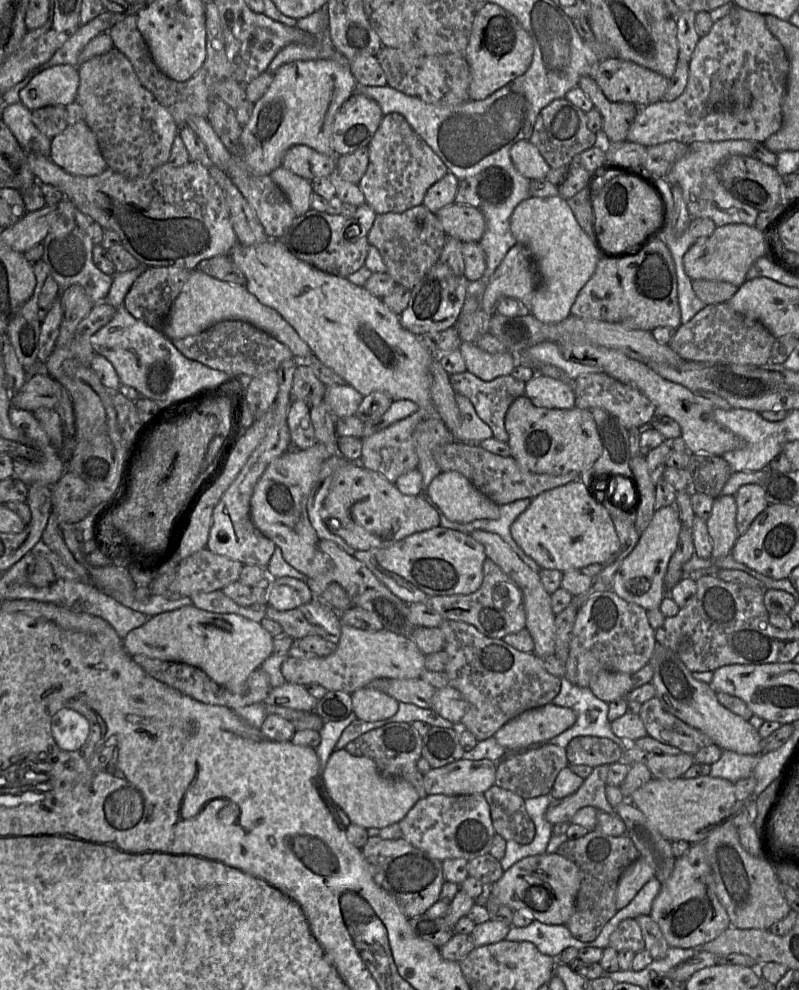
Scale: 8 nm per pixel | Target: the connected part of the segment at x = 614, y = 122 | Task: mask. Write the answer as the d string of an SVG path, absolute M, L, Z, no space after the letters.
M592 75L582 76L578 87L589 97L594 108L602 116L603 145L615 145L626 141L628 130L639 112L639 107L632 103L609 101Z

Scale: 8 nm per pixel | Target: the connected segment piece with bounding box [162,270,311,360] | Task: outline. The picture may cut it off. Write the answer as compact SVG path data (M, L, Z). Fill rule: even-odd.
M193 270L182 291L173 302L163 324L162 333L170 340L197 335L223 320L250 323L287 346L298 360L311 355L311 349L293 327L273 308L263 305L245 286L218 280L199 270Z

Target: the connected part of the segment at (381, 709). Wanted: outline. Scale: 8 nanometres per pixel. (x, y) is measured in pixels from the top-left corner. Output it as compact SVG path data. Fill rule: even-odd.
M364 687L351 694L353 713L366 722L384 720L395 715L399 702L386 692Z

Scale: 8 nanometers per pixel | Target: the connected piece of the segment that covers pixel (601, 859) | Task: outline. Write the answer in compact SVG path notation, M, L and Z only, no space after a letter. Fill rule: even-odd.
M593 829L580 838L568 838L558 846L555 853L572 861L580 872L580 888L574 911L565 925L577 940L592 942L618 911L616 901L619 880L625 870L639 858L639 852L626 834L614 837Z

